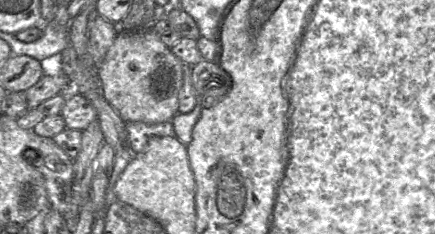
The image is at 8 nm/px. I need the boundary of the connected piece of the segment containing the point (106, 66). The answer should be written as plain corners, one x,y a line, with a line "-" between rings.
118,27
118,33
114,43
106,53
102,63
98,66
98,76
103,97
125,122
143,122
147,124
170,122
178,113
179,92
183,86
183,62
160,40
160,35
157,35
153,29
127,32
120,30

